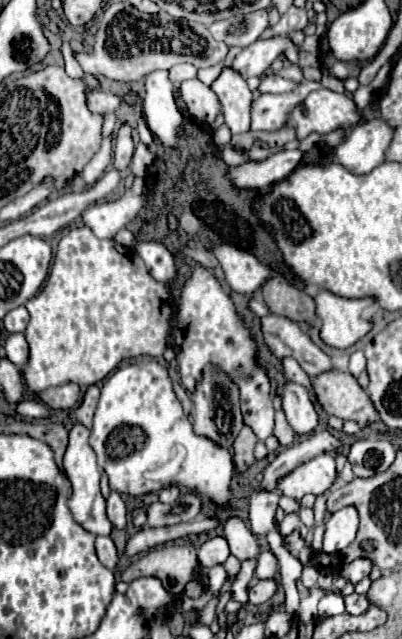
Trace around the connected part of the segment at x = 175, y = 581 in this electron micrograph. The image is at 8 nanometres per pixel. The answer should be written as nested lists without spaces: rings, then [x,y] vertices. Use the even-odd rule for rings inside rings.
[[[166,546],[160,550],[150,550],[136,562],[132,562],[124,572],[122,580],[132,582],[140,576],[156,576],[162,580],[166,590],[182,594],[186,582],[194,578],[196,568],[196,550],[194,546]]]

